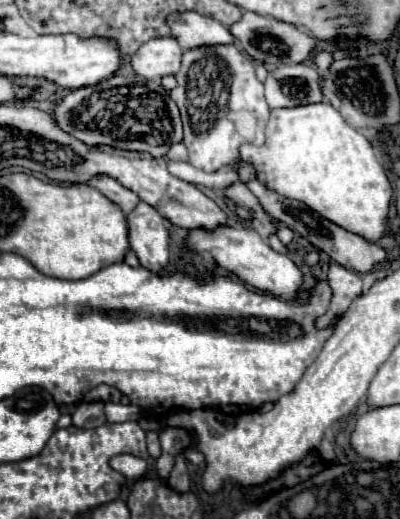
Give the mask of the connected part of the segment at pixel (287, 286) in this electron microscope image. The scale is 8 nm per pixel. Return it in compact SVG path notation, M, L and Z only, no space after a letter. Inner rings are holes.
M224 227L224 229L216 229L212 233L204 231L204 229L194 229L190 231L188 239L186 239L188 247L190 249L200 249L200 243L208 243L206 251L214 251L216 255L212 255L216 259L216 263L232 273L236 273L244 283L264 291L264 293L270 293L274 297L280 297L280 299L296 299L298 295L298 289L302 285L302 271L300 267L288 257L288 255L282 255L282 253L276 253L254 229L234 229L234 227ZM218 237L228 237L228 245L224 245L222 249L214 249L210 245L216 243Z

